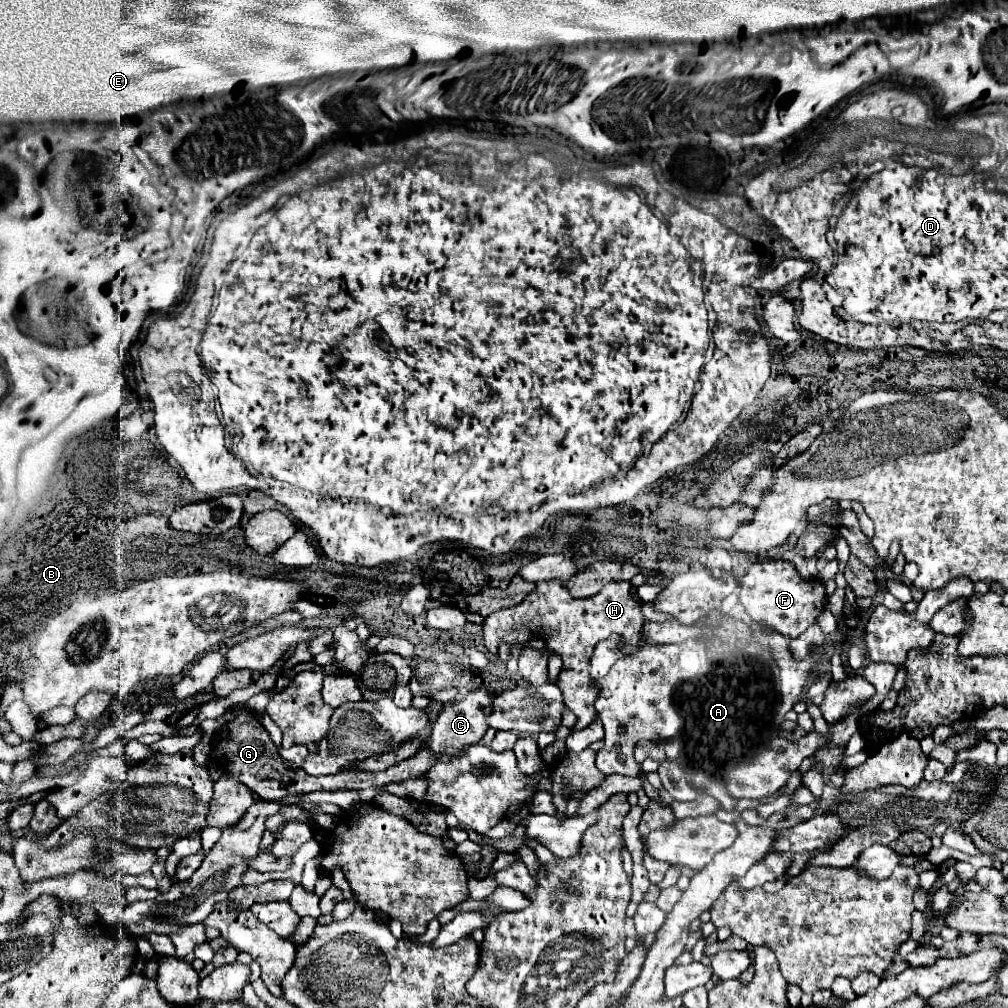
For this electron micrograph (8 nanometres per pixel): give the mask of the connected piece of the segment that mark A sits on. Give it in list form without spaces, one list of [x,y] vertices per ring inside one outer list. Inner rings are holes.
[[[689,639],[677,645],[657,645],[649,649],[639,649],[639,659],[635,659],[633,651],[633,659],[629,655],[617,661],[605,677],[597,679],[597,685],[599,697],[595,701],[595,711],[605,727],[605,745],[601,751],[597,751],[597,769],[605,775],[619,773],[625,777],[637,777],[642,769],[641,764],[633,757],[633,749],[641,739],[669,741],[671,737],[677,737],[683,745],[687,763],[697,763],[691,767],[719,775],[727,763],[749,759],[759,747],[767,745],[773,737],[773,717],[779,699],[773,687],[773,675],[769,667],[755,657],[743,657],[743,663],[725,665],[713,661],[703,649],[703,645]]]

